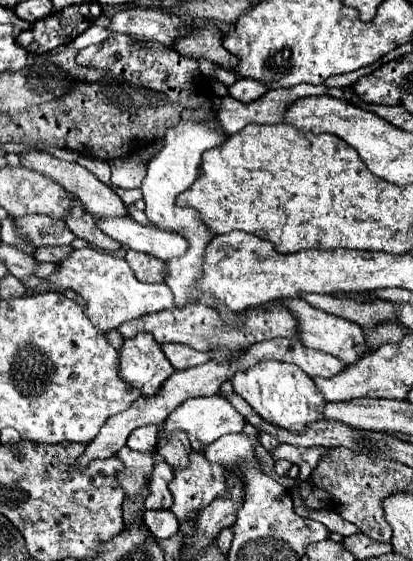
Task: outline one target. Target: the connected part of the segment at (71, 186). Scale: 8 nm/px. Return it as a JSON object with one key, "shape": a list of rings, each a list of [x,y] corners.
{"shape":[[[27,151],[21,153],[21,165],[41,173],[41,175],[49,175],[51,179],[55,179],[59,185],[63,185],[65,189],[69,189],[73,195],[79,197],[79,201],[83,203],[83,207],[91,213],[91,215],[99,215],[99,217],[129,217],[127,205],[121,201],[121,197],[109,187],[103,185],[93,173],[89,173],[85,167],[81,167],[79,163],[67,163],[61,161],[45,151]]]}

